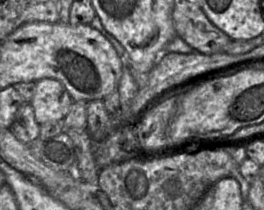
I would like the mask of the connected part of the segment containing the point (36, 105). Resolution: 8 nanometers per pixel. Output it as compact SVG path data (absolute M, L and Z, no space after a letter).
M43 78L36 82L36 91L30 103L39 125L63 120L70 111L73 99L57 79Z

